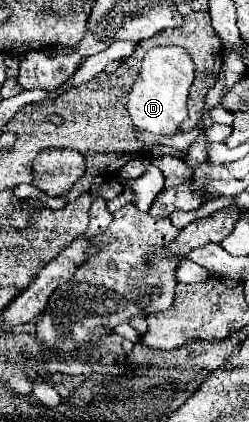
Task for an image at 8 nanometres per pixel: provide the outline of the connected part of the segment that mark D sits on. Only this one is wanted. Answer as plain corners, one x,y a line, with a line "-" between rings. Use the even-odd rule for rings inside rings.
156,47
150,49
142,61
138,79
132,85
132,91
126,95
126,111
132,117
132,123
138,129
152,131
156,135
178,135
182,121
188,117
186,97
194,79
194,69
190,57
180,47

